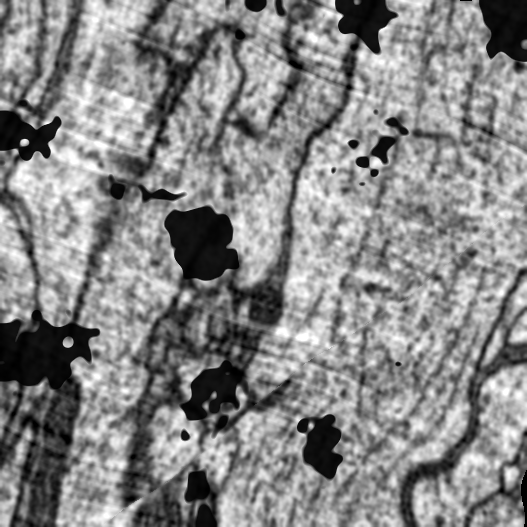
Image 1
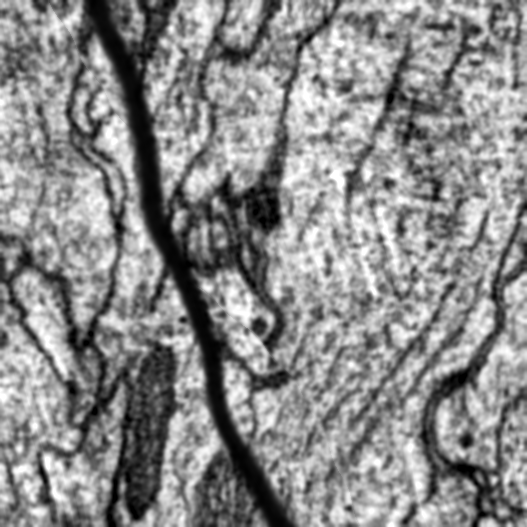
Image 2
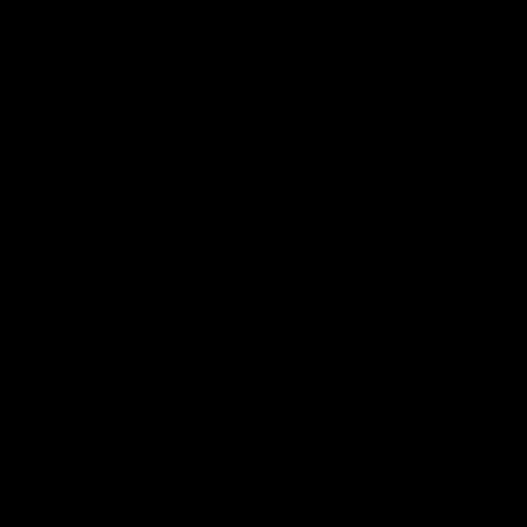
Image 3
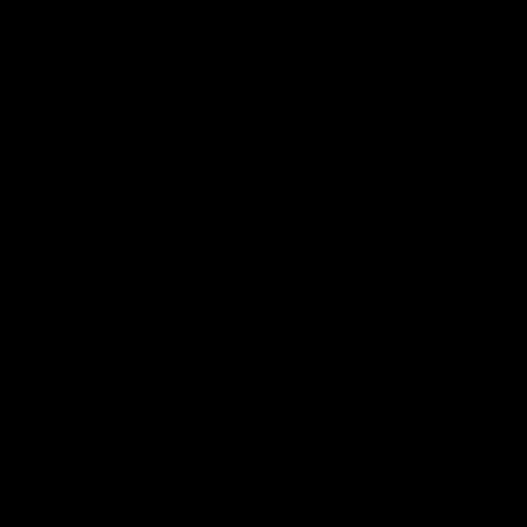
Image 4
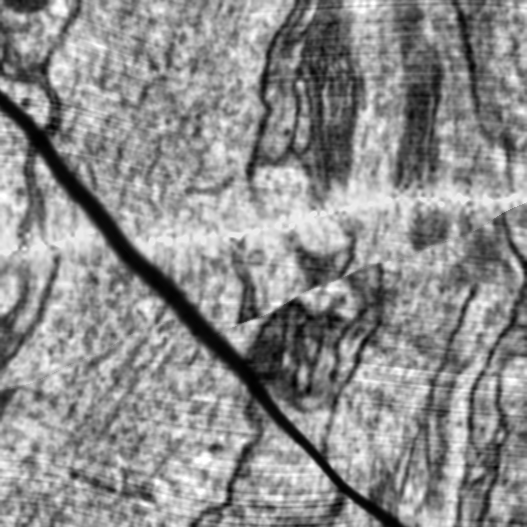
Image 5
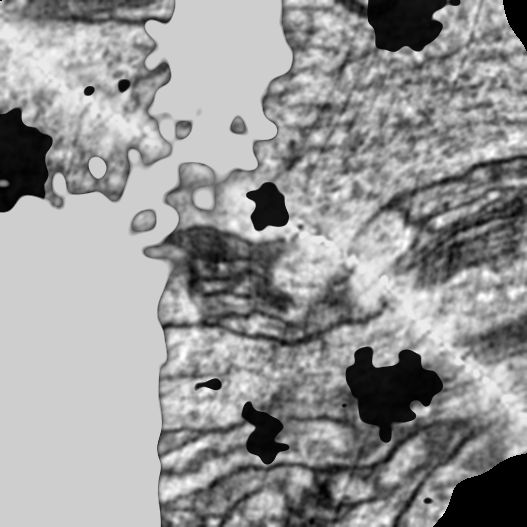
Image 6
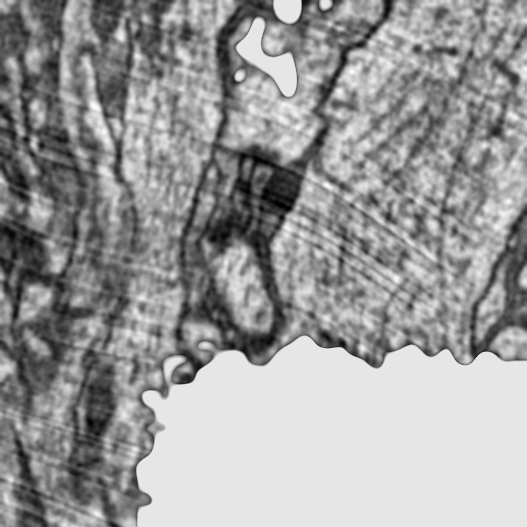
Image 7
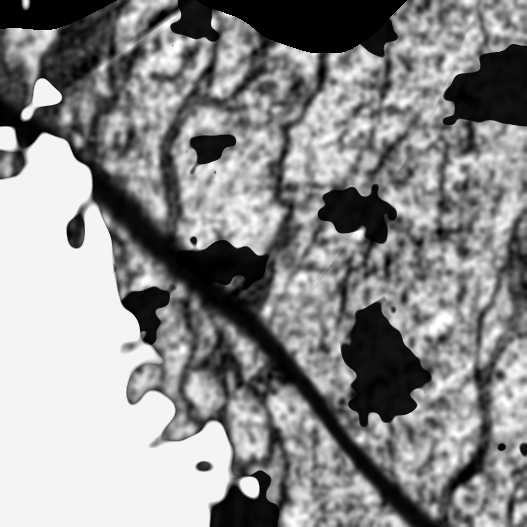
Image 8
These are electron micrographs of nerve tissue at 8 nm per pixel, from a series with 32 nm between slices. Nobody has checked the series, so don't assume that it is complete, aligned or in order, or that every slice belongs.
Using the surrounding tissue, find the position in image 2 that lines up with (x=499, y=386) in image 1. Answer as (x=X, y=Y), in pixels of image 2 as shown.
(x=524, y=285)

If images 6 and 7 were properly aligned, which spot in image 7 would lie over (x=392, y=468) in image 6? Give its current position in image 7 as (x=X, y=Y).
(x=35, y=337)

